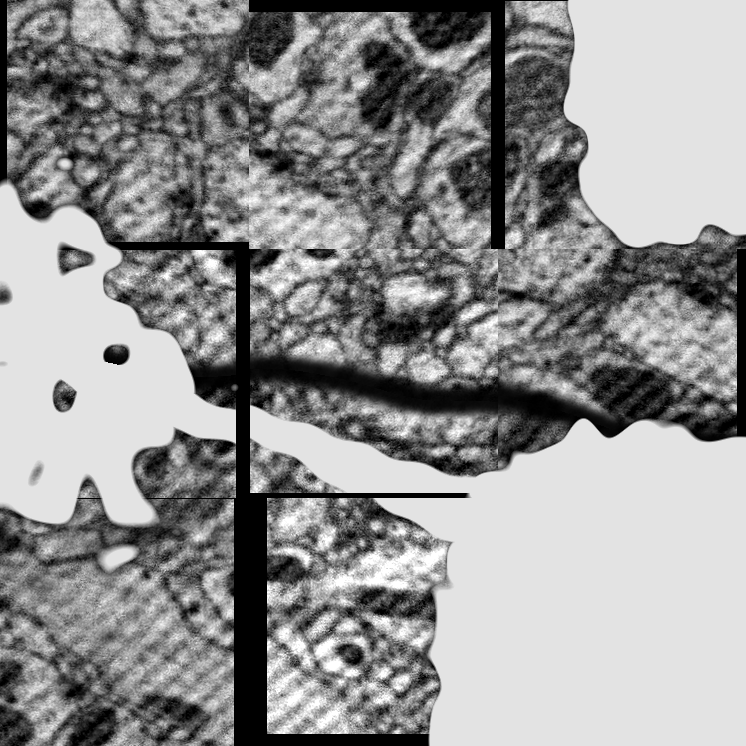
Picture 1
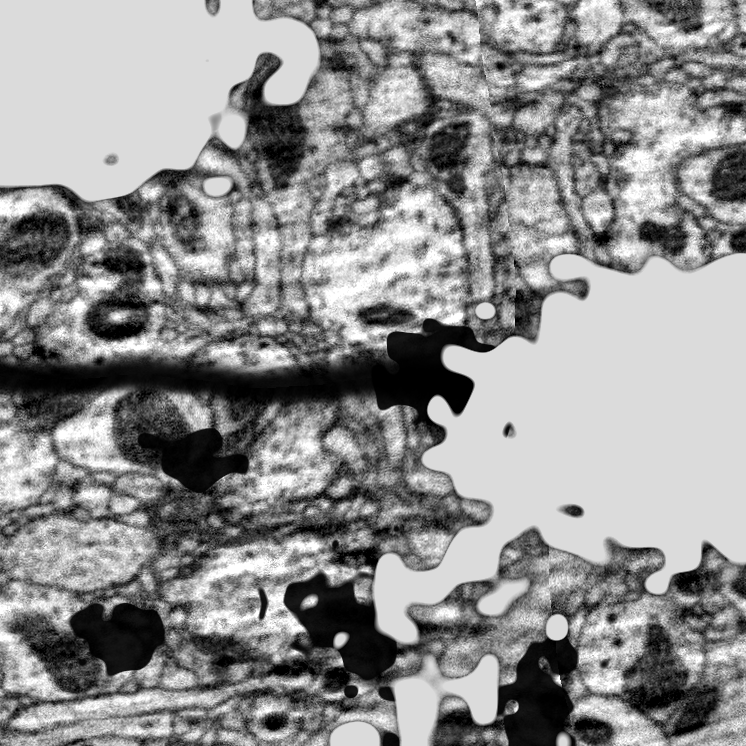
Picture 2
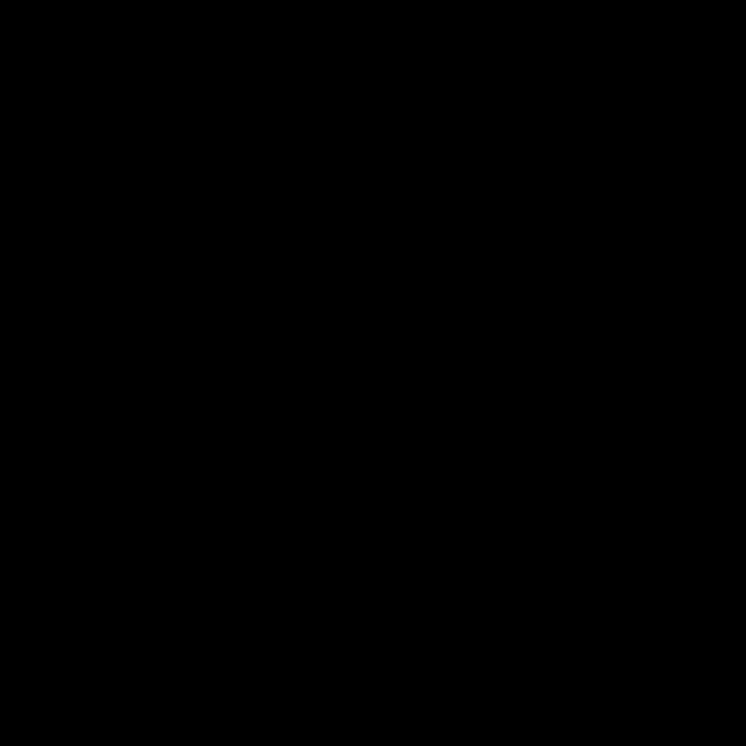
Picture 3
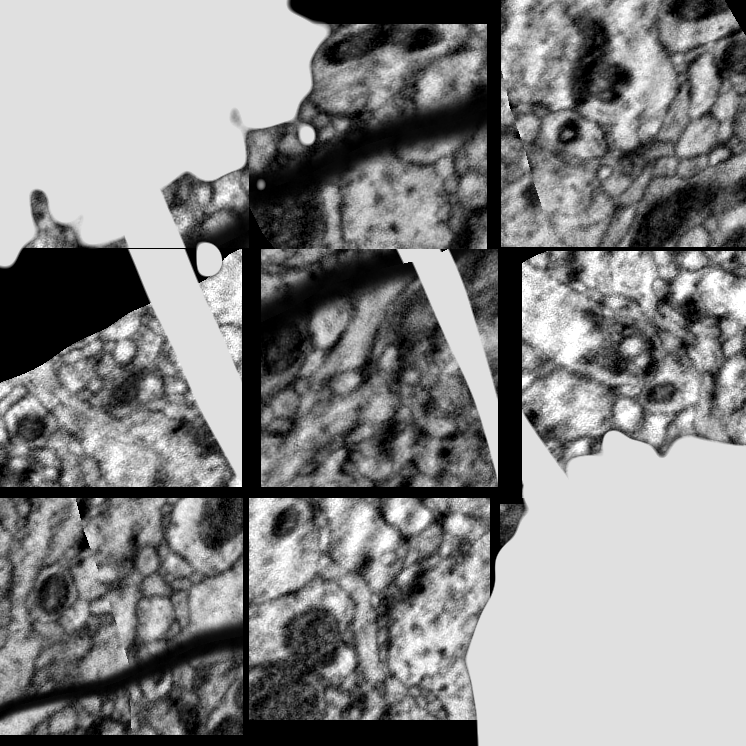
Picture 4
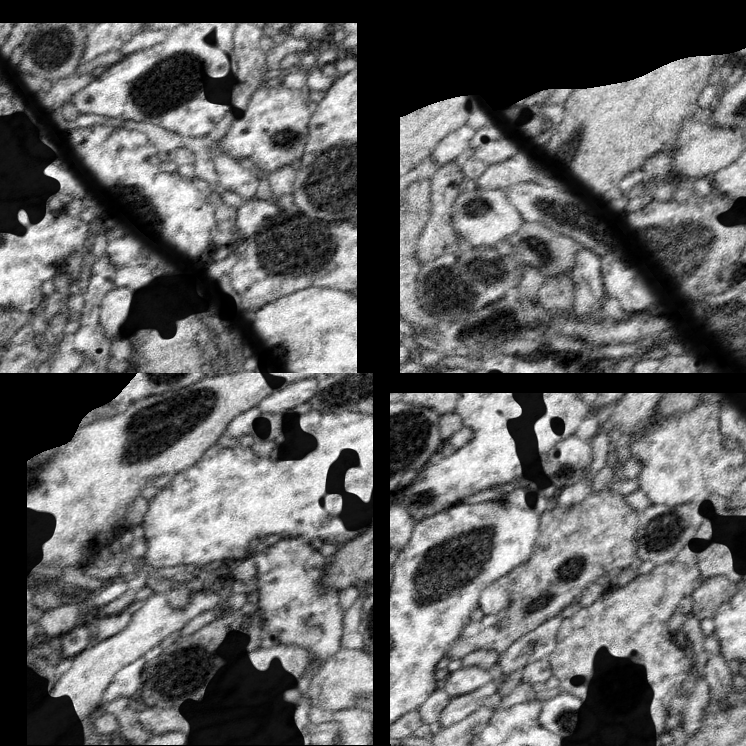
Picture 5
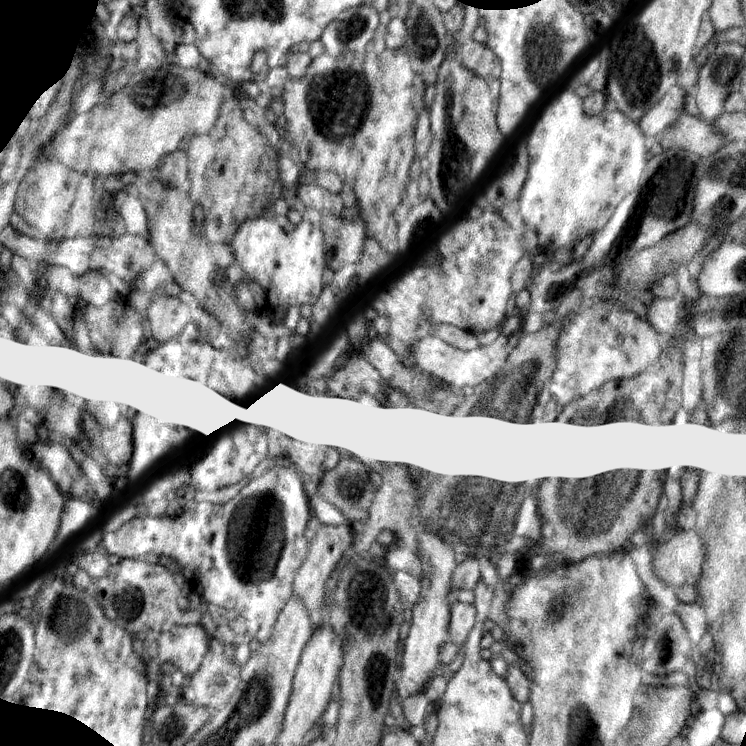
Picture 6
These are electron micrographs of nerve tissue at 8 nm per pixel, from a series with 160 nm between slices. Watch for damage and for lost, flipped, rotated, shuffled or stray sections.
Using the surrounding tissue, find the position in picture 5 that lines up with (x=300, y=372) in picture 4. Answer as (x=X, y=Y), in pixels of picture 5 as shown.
(x=160, y=645)

